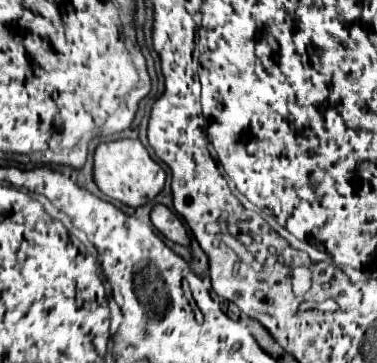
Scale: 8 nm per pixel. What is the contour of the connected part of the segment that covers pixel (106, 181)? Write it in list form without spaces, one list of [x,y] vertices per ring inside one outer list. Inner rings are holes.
[[[129,138],[99,144],[95,150],[93,174],[95,174],[95,184],[105,196],[133,208],[145,206],[165,188],[165,170],[149,156],[149,152],[139,140],[129,140]]]

